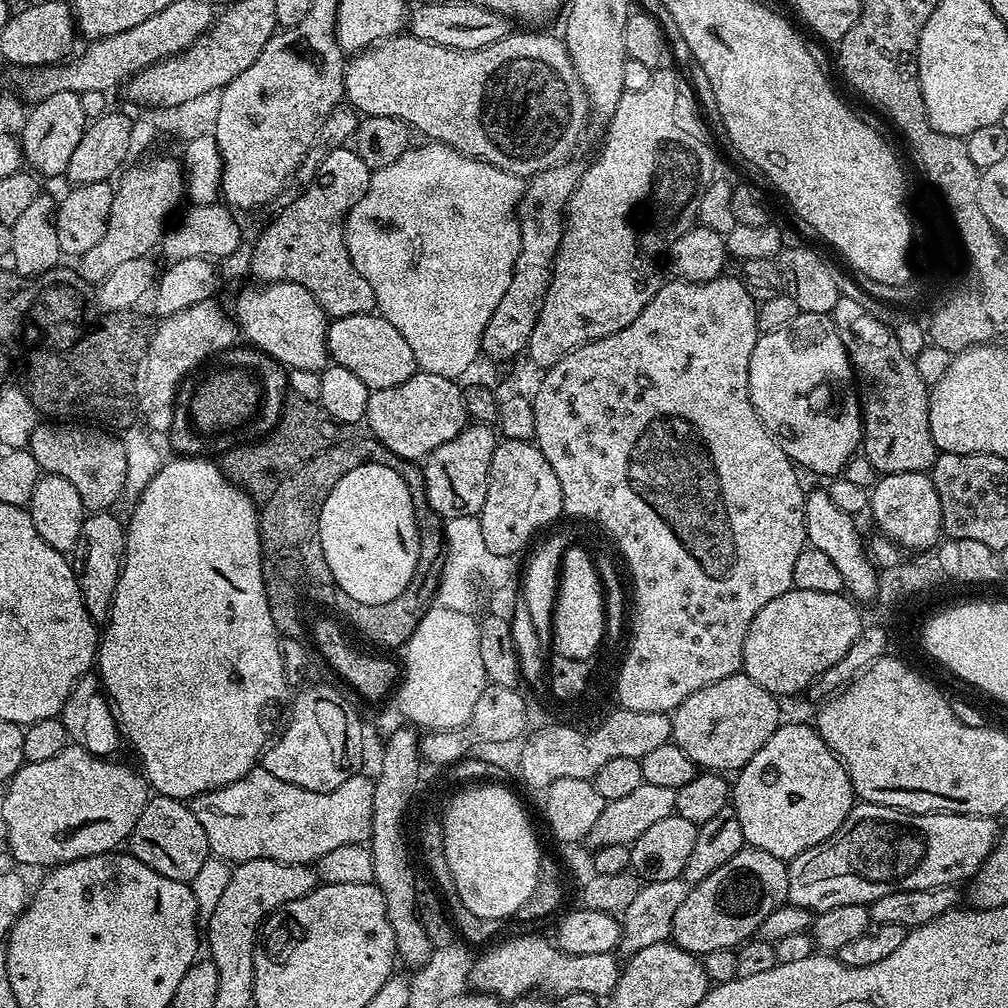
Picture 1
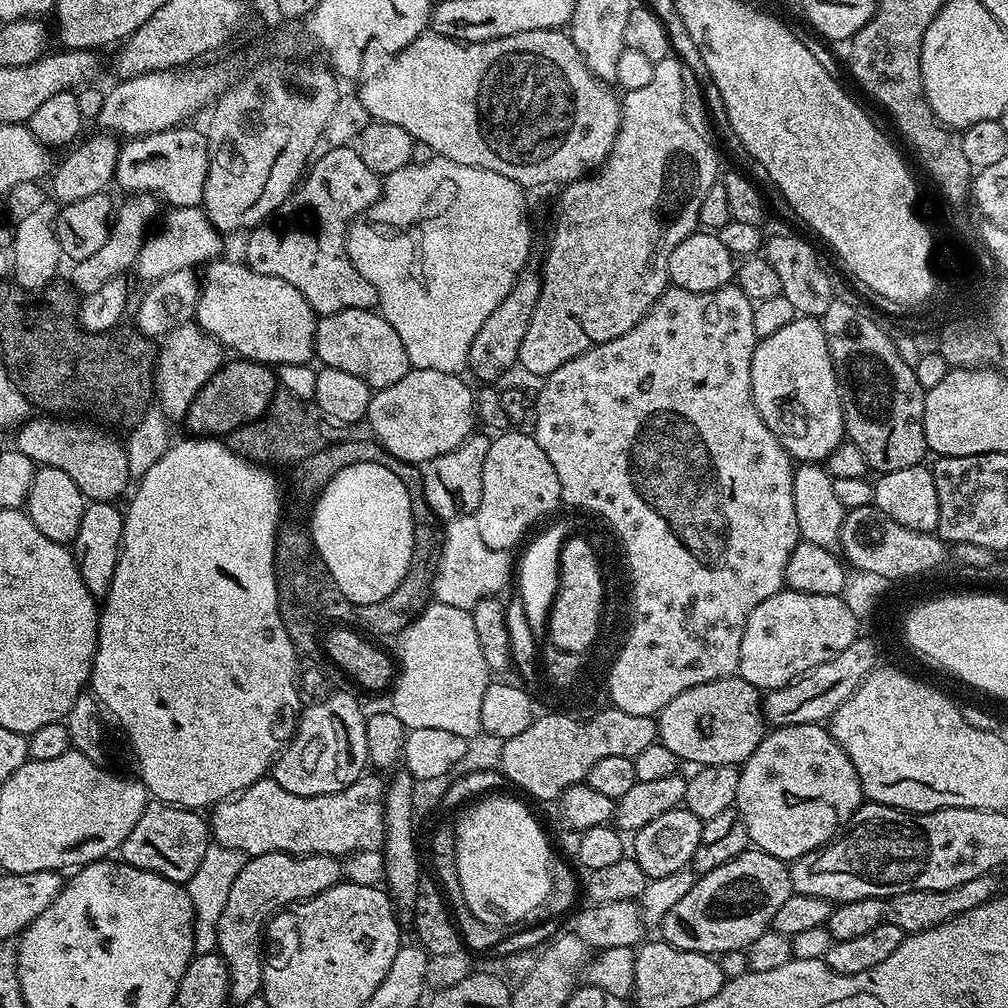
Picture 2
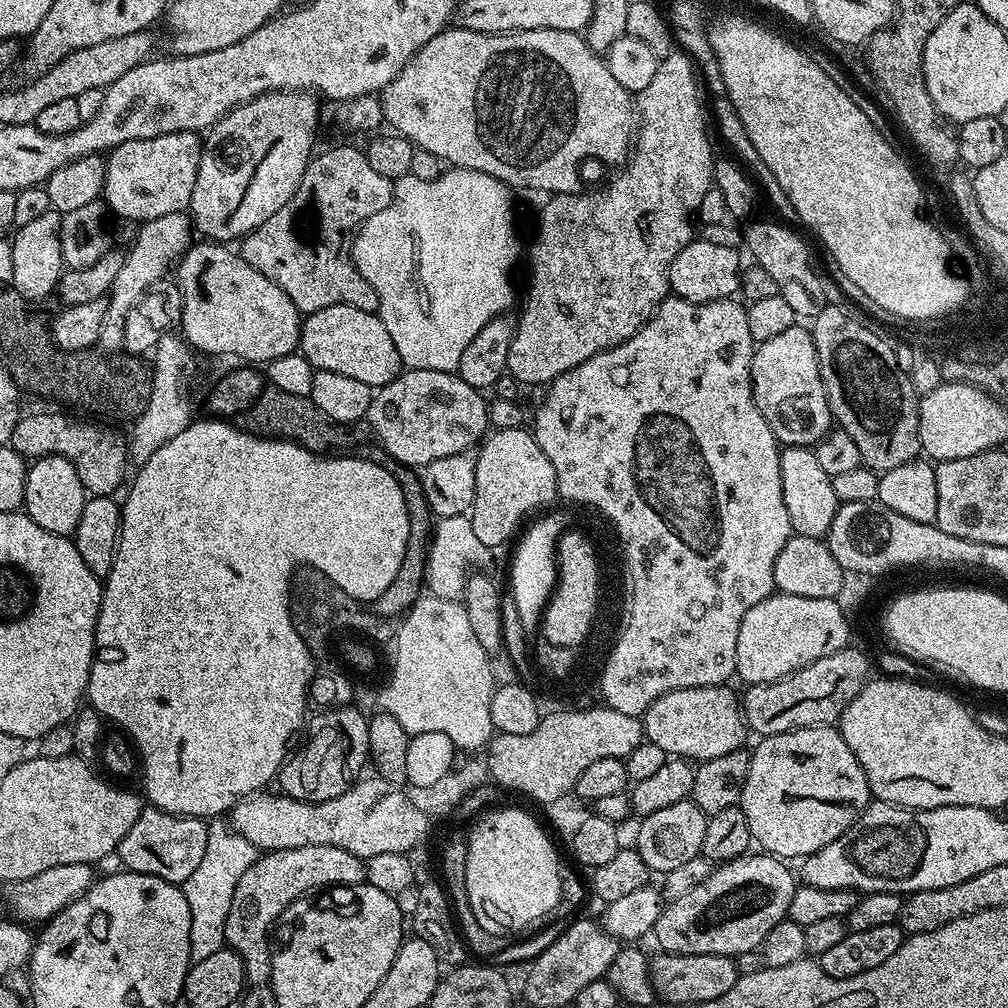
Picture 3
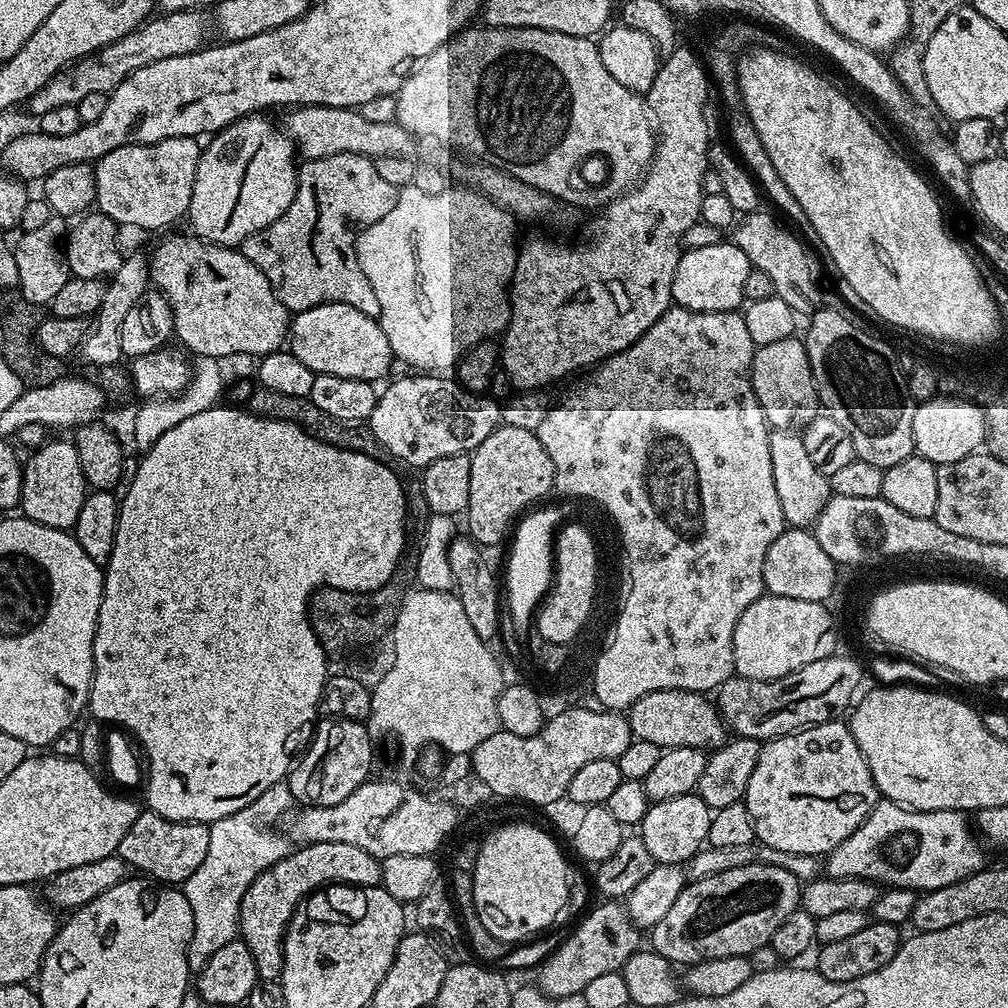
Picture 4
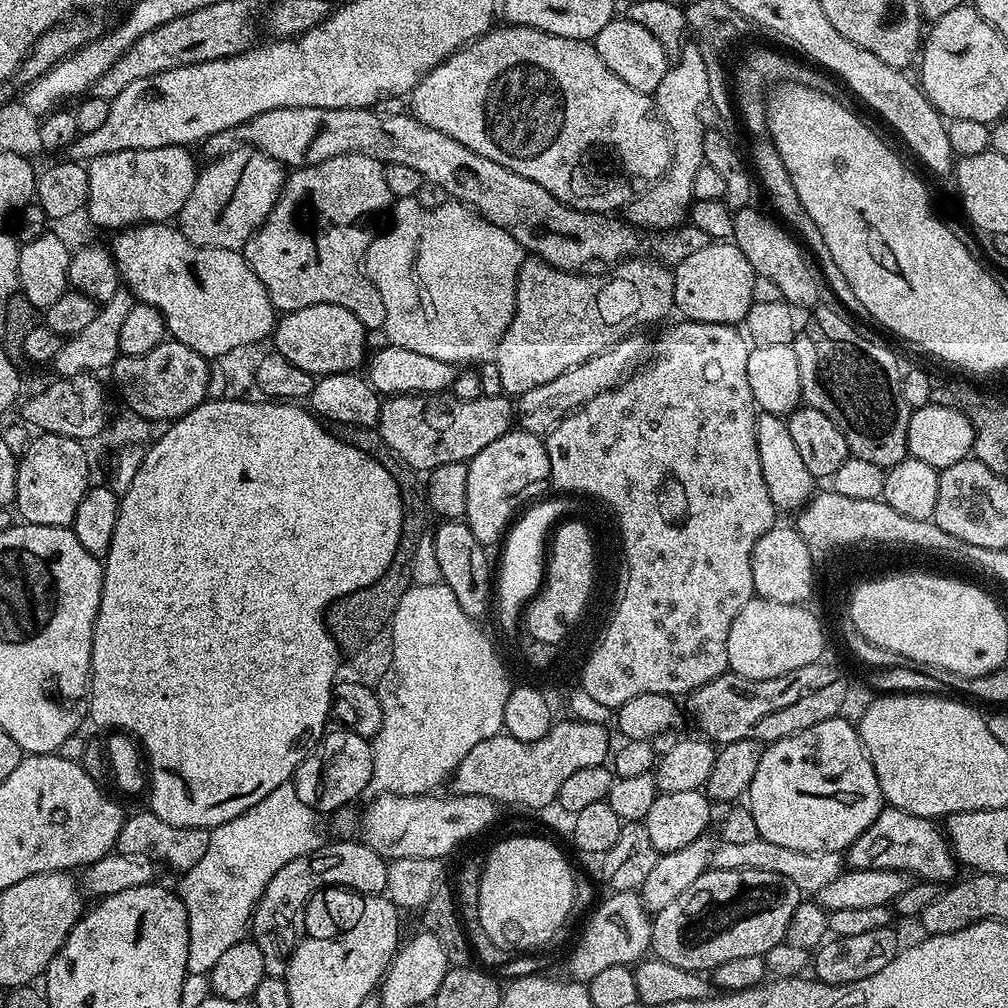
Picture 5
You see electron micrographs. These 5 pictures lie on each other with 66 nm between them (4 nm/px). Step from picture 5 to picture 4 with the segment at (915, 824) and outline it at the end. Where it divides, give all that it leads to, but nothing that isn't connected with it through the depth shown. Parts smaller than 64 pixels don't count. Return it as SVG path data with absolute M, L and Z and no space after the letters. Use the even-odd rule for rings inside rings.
M877 799L862 826L828 853L827 875L834 879L871 880L877 886L890 888L915 888L920 894L950 886L972 876L986 864L984 852L976 841L977 833L968 820L965 813L954 810L916 812L892 800Z

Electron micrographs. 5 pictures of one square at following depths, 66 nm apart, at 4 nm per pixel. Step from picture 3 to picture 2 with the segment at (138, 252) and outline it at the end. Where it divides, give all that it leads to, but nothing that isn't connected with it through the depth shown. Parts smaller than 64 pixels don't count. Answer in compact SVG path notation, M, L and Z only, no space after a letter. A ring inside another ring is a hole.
M169 207L167 211L168 213L165 216L163 213L159 217L158 227L155 231L145 239L134 265L134 272L137 272L144 279L144 282L162 278L174 270L195 269L196 264L200 264L199 266L207 265L223 253L220 252L224 248L223 242L220 241L223 240L222 234L210 222L210 218L204 213L203 207ZM159 224L160 229L158 229Z

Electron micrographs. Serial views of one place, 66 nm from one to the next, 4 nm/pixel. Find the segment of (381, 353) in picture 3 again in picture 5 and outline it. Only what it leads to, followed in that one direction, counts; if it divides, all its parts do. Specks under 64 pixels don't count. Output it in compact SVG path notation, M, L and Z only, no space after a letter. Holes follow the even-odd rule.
M319 304L318 306L302 306L302 310L283 313L277 319L270 340L271 343L276 343L273 344L275 352L286 358L287 362L293 363L299 369L308 371L311 376L319 378L339 372L356 372L359 364L361 367L369 355L368 336L370 336L369 329L364 328L362 322L358 322L358 318L354 318L354 314L350 314L350 310L346 310L346 306Z

